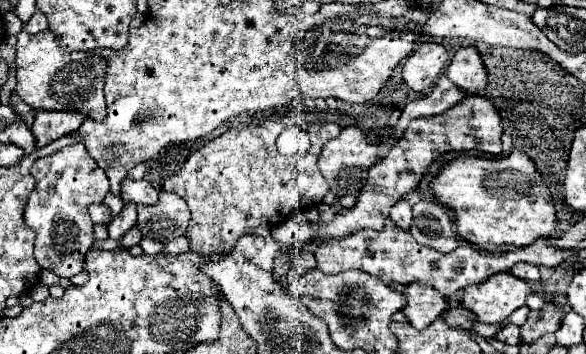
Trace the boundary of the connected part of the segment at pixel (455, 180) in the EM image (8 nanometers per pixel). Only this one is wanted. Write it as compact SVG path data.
M519 149L501 159L457 157L435 177L433 193L443 205L455 211L459 235L489 253L505 253L513 247L531 245L539 237L551 237L557 227L549 185L543 183L535 161Z

